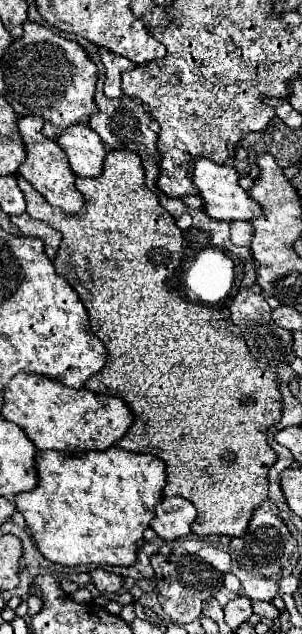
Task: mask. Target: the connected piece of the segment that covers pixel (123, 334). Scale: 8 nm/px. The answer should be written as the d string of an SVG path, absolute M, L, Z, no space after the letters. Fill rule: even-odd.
M111 151L105 157L103 173L99 177L93 177L93 179L81 179L81 177L77 177L77 189L85 197L85 209L81 209L79 215L67 215L61 209L49 205L45 201L45 197L29 181L25 181L23 177L17 177L17 179L19 179L19 187L21 187L21 191L25 195L25 201L27 201L27 213L33 219L45 221L47 225L51 225L57 231L61 231L63 241L61 241L61 247L59 247L59 255L57 255L57 259L53 263L57 267L57 273L63 275L73 285L73 289L77 291L77 295L81 297L81 301L83 301L83 305L85 305L85 309L89 313L91 331L105 343L105 347L109 351L107 365L99 373L95 373L95 377L91 377L85 383L85 387L91 389L91 391L95 391L95 393L105 393L105 395L121 397L123 401L129 403L129 407L133 411L133 417L135 417L133 427L115 445L121 447L121 449L127 449L127 451L135 451L135 453L151 453L151 455L157 455L157 457L161 457L165 461L165 465L167 465L167 485L163 489L163 495L165 497L179 495L179 497L185 497L185 499L189 499L189 501L195 503L195 507L197 507L199 513L197 513L197 519L195 519L195 523L191 527L193 533L203 535L203 537L207 537L207 535L241 537L245 533L245 529L247 529L247 525L249 525L251 515L255 513L255 509L259 509L259 505L267 499L267 489L269 489L267 473L269 473L269 467L277 461L277 453L267 443L267 431L269 431L271 425L275 425L281 419L283 395L279 391L279 379L277 379L275 373L263 371L257 365L257 359L247 349L245 339L243 339L243 335L241 335L241 331L239 331L239 327L235 323L231 323L223 315L215 317L215 307L203 307L199 303L189 303L189 301L185 301L179 295L177 285L173 285L173 279L177 277L177 269L179 269L179 265L181 265L181 261L185 257L185 245L183 245L185 235L175 225L177 219L171 213L167 213L167 209L163 209L159 205L159 199L155 197L155 193L145 187L145 169L143 169L141 157L137 153L133 153L133 151ZM211 333L215 333L215 437L211 437Z

